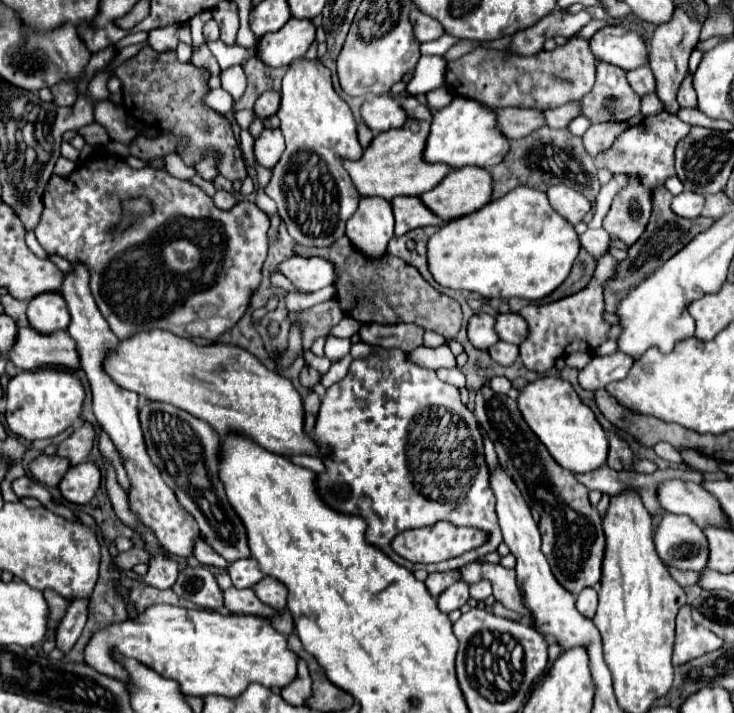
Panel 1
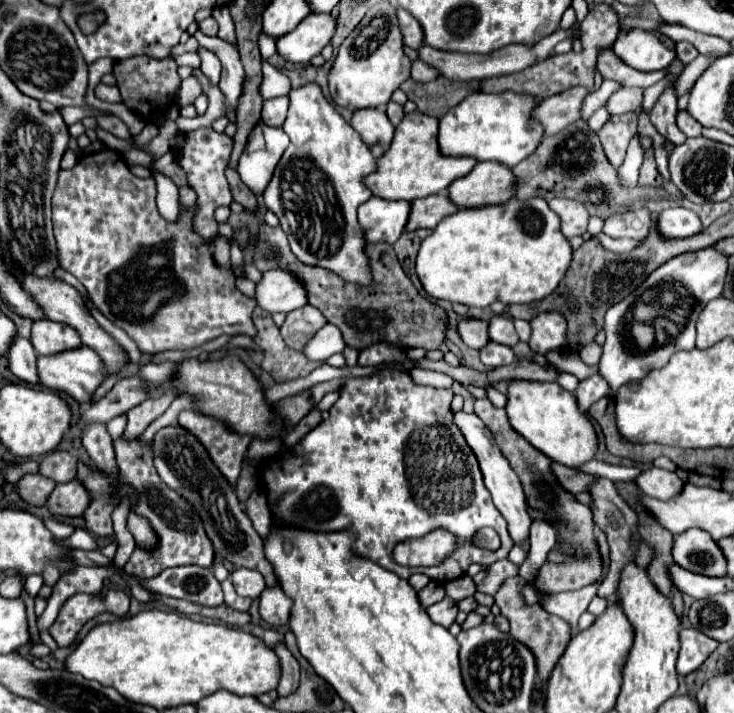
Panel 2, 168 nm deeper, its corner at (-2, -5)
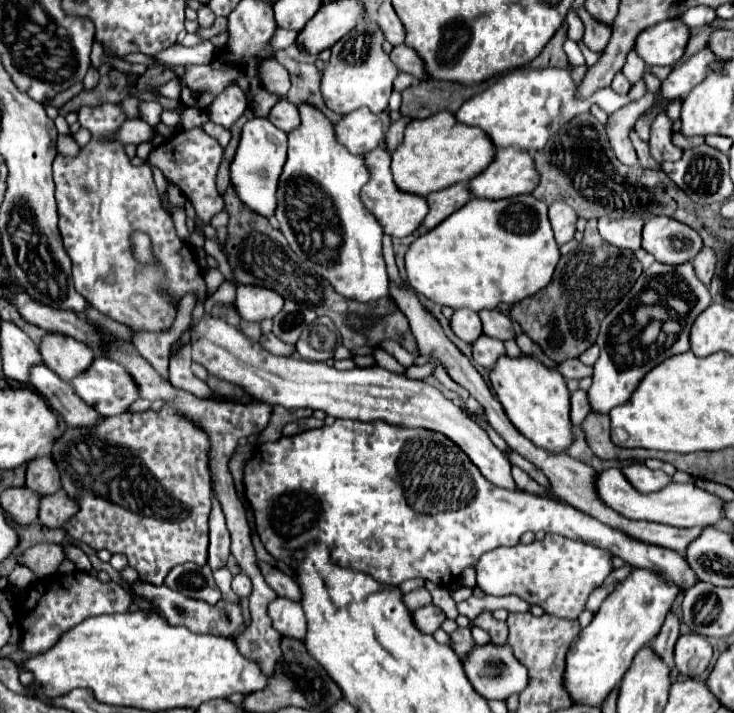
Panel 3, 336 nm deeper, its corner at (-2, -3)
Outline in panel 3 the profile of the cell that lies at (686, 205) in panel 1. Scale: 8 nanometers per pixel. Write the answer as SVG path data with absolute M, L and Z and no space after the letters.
M656 216L644 224L642 248L658 262L682 264L700 252L702 238L696 230L676 222L674 218Z

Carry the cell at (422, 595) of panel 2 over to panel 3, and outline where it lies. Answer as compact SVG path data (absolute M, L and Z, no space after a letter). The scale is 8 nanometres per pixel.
M416 588L416 590L408 592L408 594L404 594L404 604L412 612L418 610L418 608L422 608L422 606L426 606L426 604L430 604L430 602L432 602L432 598L430 598L430 592L426 588Z

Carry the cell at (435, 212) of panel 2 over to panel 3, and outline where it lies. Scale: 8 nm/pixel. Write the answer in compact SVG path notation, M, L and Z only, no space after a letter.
M458 182L458 184L450 186L450 188L444 188L444 190L428 194L426 200L428 200L428 216L424 218L422 228L432 230L444 218L448 218L452 212L462 208L470 200L470 192L462 182Z

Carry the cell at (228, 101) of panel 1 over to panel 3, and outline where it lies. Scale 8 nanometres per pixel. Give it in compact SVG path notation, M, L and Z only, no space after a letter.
M178 106L178 108L174 108L174 110L164 110L164 112L162 112L162 124L176 128L178 122L180 122L182 110L184 110L184 106Z

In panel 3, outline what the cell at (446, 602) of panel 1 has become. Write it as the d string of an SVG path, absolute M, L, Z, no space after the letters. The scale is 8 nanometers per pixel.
M434 604L422 606L420 610L412 612L412 616L414 616L414 622L416 622L418 630L424 632L424 634L434 634L442 626L442 622L446 620L444 612Z

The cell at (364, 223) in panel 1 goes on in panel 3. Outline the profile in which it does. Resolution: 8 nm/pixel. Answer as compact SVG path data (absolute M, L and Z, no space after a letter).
M384 144L366 154L366 164L372 170L372 178L362 188L362 194L360 194L364 208L380 222L380 226L384 228L384 234L394 236L394 238L404 238L404 236L412 234L420 226L424 216L428 214L426 198L416 196L416 194L406 194L396 188L396 184L392 180L392 172L390 172L390 152L384 148Z

